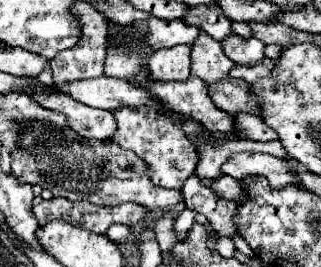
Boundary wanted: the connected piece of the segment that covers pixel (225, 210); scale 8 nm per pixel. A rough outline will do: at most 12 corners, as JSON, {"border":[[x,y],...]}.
{"border":[[194,174],[186,180],[186,208],[204,214],[216,232],[236,232],[236,204],[218,198]]}

